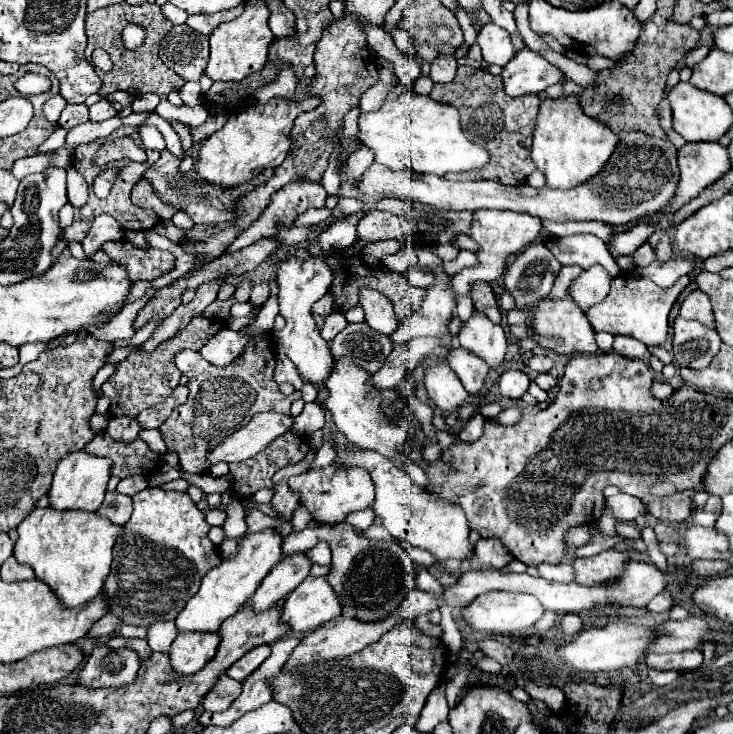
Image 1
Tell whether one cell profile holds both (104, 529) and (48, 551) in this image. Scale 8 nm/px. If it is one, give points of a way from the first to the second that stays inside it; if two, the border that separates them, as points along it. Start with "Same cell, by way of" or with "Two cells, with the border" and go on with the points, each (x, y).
Same cell, by way of (77, 549)

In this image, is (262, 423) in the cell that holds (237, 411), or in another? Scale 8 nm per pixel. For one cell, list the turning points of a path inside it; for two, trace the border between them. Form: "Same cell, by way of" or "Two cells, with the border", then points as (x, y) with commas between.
Two cells, with the border (217, 445), (223, 444), (224, 440), (229, 438), (234, 432), (247, 426), (248, 422), (256, 414), (277, 412), (281, 415), (291, 415)

